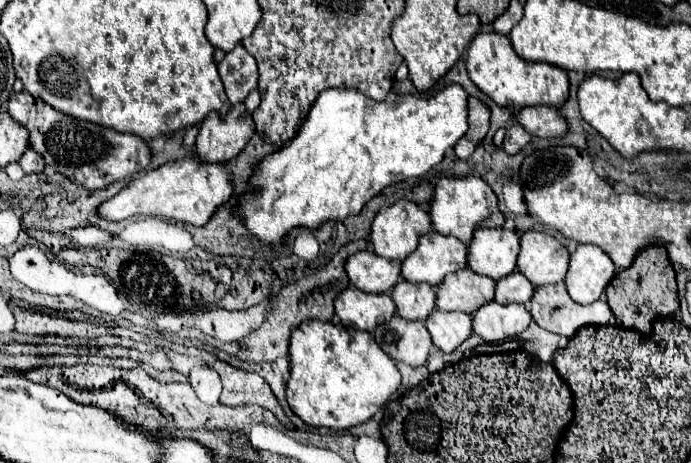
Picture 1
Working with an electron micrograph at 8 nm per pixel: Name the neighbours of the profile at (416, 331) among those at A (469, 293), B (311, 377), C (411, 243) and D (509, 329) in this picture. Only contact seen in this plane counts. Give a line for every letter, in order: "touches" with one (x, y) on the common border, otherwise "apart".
A: apart
B: touches (381, 348)
C: apart
D: apart

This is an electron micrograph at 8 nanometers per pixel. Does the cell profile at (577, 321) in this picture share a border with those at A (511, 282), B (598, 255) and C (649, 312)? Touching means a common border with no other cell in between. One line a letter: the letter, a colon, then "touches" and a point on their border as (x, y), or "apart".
A: touches (532, 296)
B: touches (576, 300)
C: touches (611, 310)

